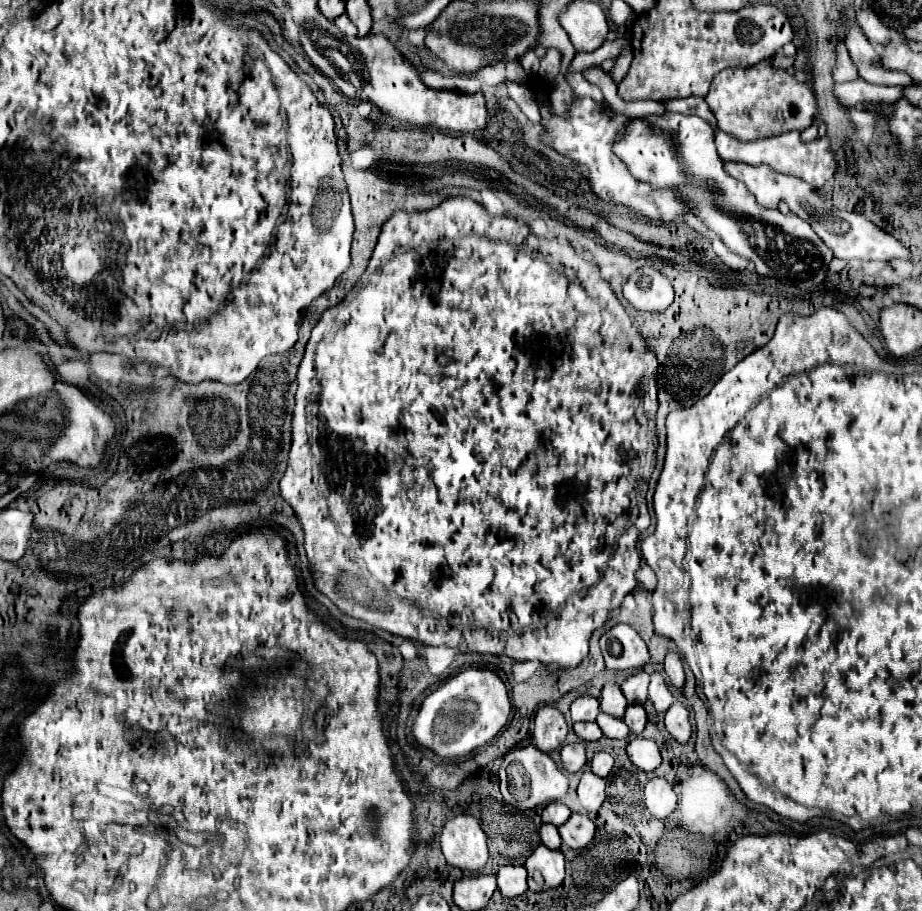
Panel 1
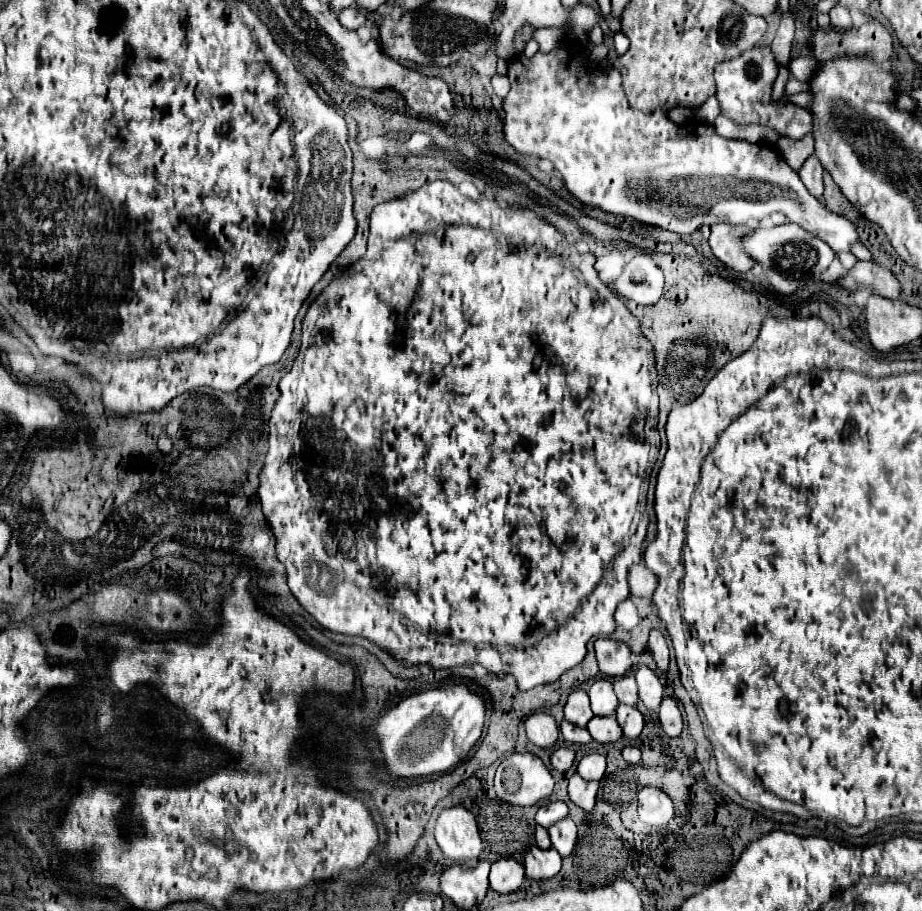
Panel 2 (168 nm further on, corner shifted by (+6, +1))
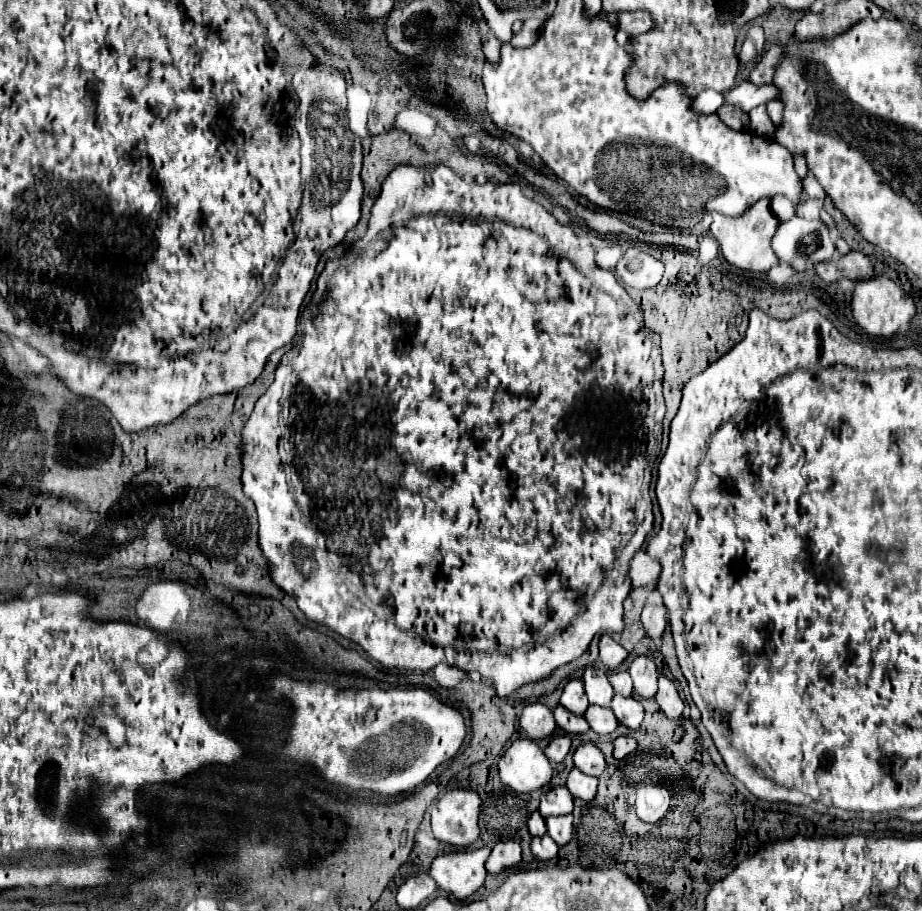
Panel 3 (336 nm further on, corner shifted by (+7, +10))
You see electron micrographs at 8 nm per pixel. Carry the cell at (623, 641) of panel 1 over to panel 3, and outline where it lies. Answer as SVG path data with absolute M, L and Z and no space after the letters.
M602 635L600 637L600 661L608 669L620 667L626 657L628 657L628 651L620 643L616 643L610 635Z

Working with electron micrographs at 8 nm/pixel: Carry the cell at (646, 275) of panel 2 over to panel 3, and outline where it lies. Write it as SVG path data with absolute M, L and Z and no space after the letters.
M630 247L616 265L616 275L624 285L634 289L656 287L662 279L664 265L640 247Z

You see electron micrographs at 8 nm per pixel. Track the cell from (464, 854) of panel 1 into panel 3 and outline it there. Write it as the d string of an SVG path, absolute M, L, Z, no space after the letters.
M452 789L444 793L430 809L436 839L456 847L474 843L480 835L480 807L482 799L472 789Z

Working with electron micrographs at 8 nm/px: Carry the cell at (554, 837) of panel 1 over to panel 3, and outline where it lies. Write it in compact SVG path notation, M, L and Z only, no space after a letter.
M534 811L532 817L528 819L528 829L530 829L530 835L532 837L546 835L546 821L544 821L544 817L538 811Z

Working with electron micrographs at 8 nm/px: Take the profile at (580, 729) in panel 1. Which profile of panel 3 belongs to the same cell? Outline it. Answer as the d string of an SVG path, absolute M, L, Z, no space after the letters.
M556 705L554 719L556 719L556 725L566 733L578 735L578 733L586 733L590 729L590 725L586 723L586 719L582 715L574 715L568 709L564 709L562 705Z

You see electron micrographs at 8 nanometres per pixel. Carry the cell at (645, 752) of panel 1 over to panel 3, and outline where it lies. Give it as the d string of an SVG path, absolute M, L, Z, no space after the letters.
M616 737L614 739L614 759L626 759L636 751L636 741L632 737Z

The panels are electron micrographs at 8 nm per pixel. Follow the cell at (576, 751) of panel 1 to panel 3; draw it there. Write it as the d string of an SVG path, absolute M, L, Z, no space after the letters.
M556 735L550 745L544 749L546 757L552 761L552 763L562 763L564 757L568 755L570 751L570 739L566 735Z

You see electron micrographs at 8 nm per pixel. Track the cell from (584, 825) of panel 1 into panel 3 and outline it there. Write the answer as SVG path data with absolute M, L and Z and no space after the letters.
M572 815L562 817L546 817L548 835L562 847L572 839Z

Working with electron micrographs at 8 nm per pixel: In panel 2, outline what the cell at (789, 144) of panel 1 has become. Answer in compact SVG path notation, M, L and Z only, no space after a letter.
M811 154L803 162L803 166L799 170L799 178L801 178L801 182L805 182L807 190L815 198L821 198L821 194L823 194L823 166L815 154Z

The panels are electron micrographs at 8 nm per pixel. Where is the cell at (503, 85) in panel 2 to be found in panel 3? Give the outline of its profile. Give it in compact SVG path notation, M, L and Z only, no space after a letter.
M488 31L482 39L482 49L484 49L484 55L488 61L498 61L498 53L500 53L500 47L502 47L502 41L498 41L498 37L494 37L492 31Z

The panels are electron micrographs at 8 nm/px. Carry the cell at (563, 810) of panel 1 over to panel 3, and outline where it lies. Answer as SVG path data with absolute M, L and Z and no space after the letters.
M554 787L542 795L542 801L540 801L542 817L570 815L572 809L574 809L574 797L566 787Z

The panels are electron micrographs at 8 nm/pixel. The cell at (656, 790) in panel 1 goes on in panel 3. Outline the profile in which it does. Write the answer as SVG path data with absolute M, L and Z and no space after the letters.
M642 783L636 793L636 815L644 823L658 823L670 809L670 791L662 783Z

